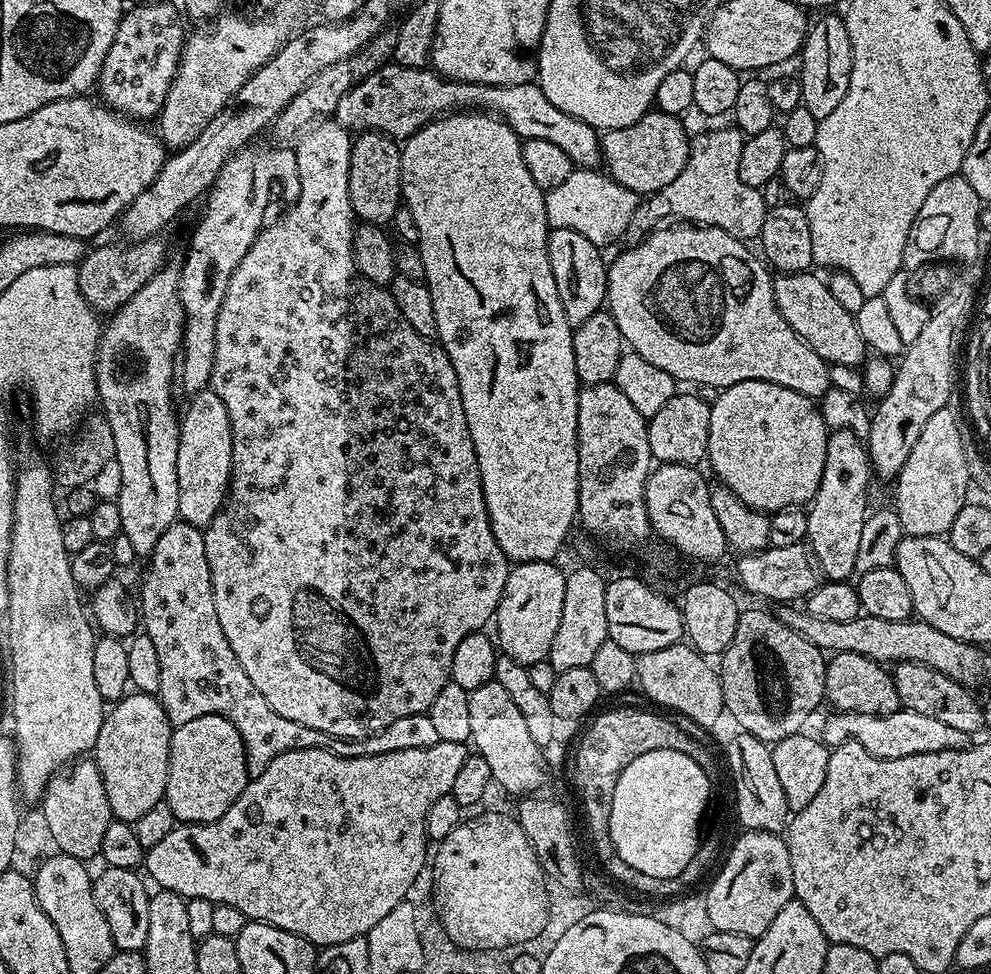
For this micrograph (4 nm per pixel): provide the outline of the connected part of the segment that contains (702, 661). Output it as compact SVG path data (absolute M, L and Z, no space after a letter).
M681 642L666 646L666 650L650 650L636 656L636 684L661 709L673 708L688 720L712 728L725 715L724 699L720 674L712 668L707 659L701 656L691 644Z

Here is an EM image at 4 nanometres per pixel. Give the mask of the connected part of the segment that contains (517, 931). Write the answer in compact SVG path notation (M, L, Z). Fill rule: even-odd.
M486 812L473 815L471 818L473 820L465 819L454 830L450 830L450 834L446 834L446 838L435 845L434 855L430 860L430 867L433 870L432 895L435 897L435 909L437 915L440 916L440 922L445 928L446 934L452 933L452 936L456 940L460 940L461 944L472 945L472 947L502 948L512 946L514 943L535 941L542 934L542 926L546 926L546 918L548 917L548 884L546 883L543 867L539 864L539 860L536 857L534 846L531 845L526 834L523 833L522 826L515 815Z

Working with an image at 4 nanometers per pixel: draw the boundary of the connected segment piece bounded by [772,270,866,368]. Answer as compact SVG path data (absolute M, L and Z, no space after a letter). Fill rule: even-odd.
M815 271L782 272L773 279L774 298L782 318L825 364L841 364L855 368L866 360L862 334L858 334L855 315L818 277Z

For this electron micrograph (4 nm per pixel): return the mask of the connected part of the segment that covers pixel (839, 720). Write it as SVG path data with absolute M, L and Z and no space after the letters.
M901 710L885 716L870 716L861 712L837 711L824 724L822 739L829 749L838 747L848 740L857 740L866 746L868 753L874 758L889 760L890 758L906 758L910 754L926 754L938 750L958 750L969 747L969 733L954 730L943 722L937 722L926 714L918 714Z

